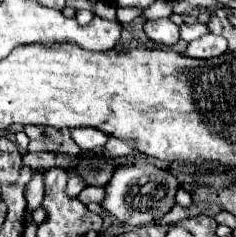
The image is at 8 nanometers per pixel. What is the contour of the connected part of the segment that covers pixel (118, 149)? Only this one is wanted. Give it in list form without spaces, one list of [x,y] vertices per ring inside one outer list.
[[[110,137],[102,153],[108,155],[108,157],[116,157],[116,155],[128,157],[128,155],[134,155],[134,153],[136,153],[136,143],[124,141],[124,139],[116,139],[116,137]]]

